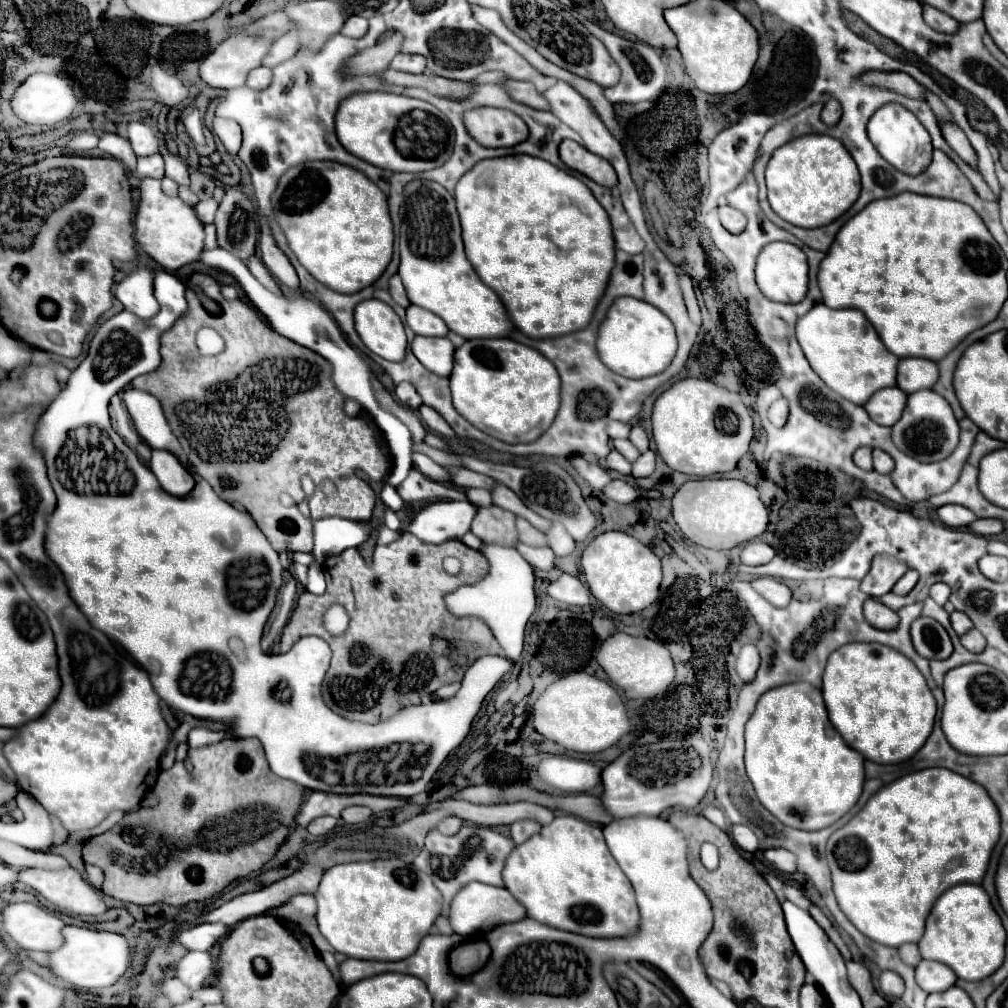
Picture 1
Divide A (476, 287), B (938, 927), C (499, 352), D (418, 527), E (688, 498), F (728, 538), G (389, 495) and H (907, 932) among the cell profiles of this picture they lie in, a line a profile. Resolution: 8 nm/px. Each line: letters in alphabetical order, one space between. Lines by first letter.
A
B
C
D
E F
G
H

